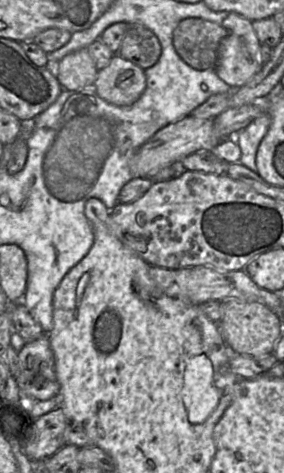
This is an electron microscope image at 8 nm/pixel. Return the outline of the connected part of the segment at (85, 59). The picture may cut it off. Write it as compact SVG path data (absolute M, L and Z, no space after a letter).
M88 48L65 55L56 65L56 77L65 90L77 91L93 87L98 74Z

